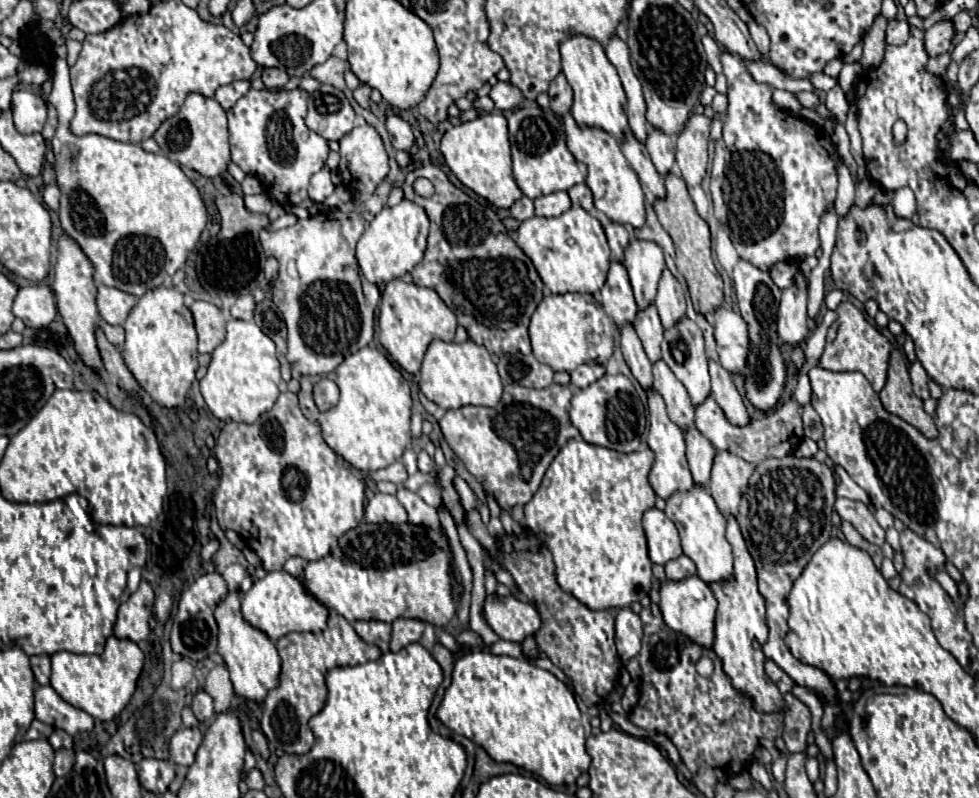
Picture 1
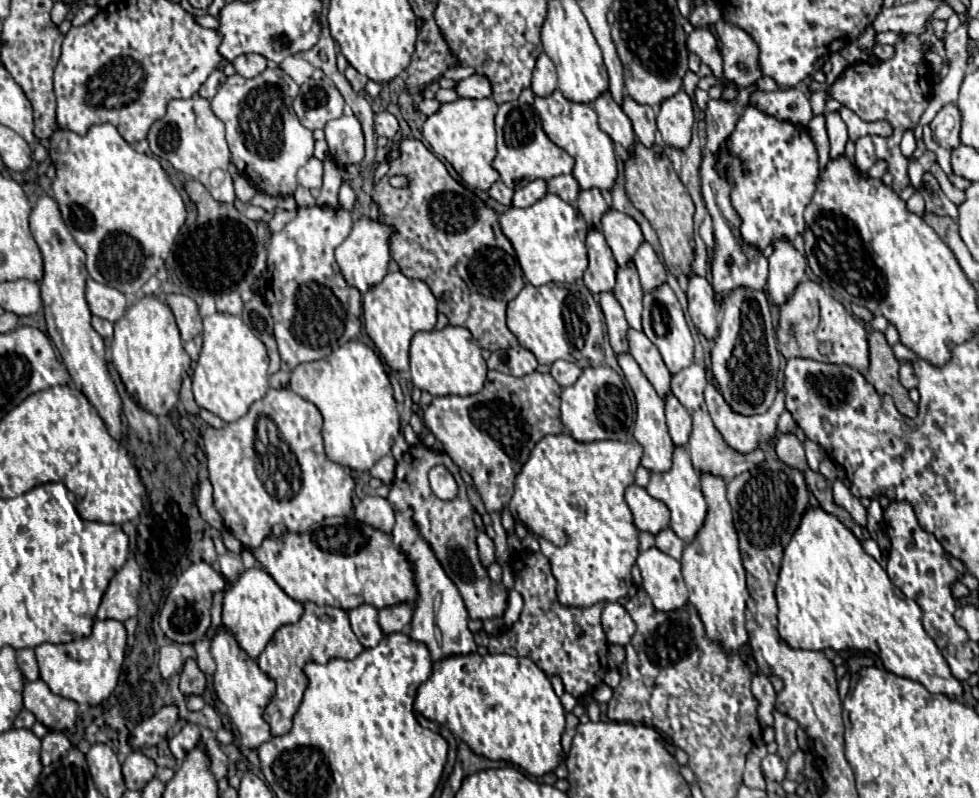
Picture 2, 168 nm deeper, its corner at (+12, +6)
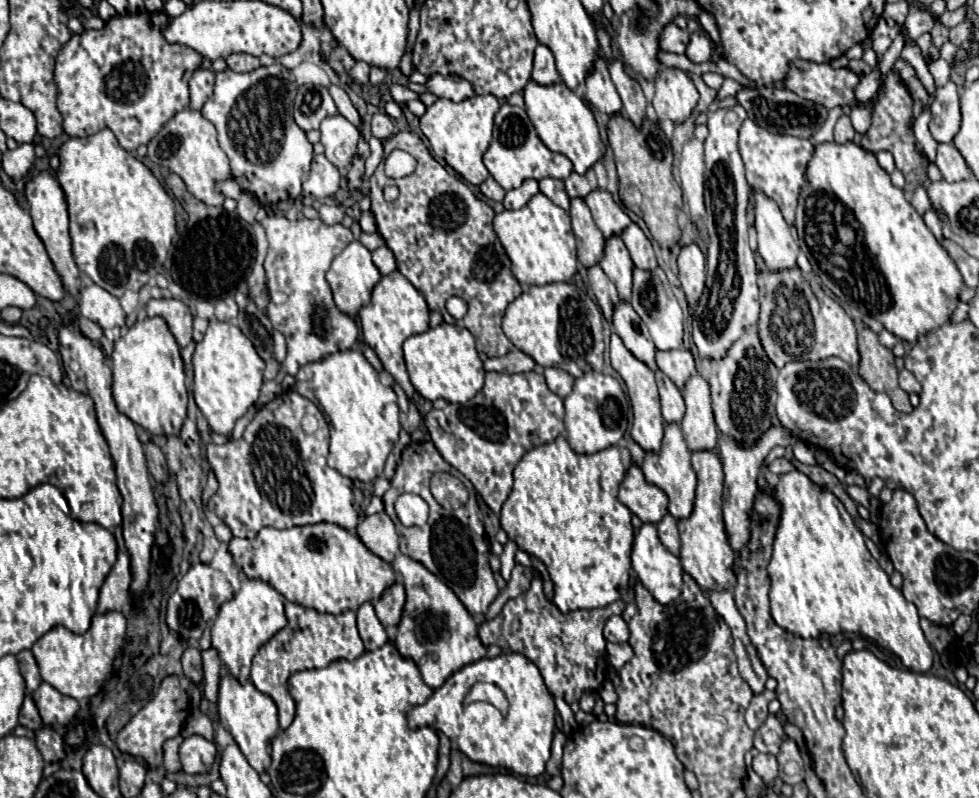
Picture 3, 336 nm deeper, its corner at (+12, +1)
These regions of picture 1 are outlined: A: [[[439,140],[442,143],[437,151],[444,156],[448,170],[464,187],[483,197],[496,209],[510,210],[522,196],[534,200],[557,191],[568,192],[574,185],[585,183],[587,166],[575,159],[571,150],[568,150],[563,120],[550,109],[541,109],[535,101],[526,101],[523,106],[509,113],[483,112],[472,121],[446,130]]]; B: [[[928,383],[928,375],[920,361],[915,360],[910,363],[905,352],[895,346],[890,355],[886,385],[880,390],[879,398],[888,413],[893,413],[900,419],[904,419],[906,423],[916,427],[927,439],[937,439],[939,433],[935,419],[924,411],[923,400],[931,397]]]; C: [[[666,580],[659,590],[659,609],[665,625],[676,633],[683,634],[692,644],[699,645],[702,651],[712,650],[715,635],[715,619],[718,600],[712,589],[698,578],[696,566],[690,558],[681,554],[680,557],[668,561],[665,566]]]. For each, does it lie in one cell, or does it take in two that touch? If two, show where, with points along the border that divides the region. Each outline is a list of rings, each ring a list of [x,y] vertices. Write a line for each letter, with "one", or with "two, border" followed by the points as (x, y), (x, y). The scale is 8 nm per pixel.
A: two, border (506, 113), (513, 179), (523, 195)
B: two, border (910, 363), (908, 365), (908, 376), (912, 385), (912, 391), (922, 400)
C: two, border (696, 575), (694, 574), (677, 581), (666, 580)

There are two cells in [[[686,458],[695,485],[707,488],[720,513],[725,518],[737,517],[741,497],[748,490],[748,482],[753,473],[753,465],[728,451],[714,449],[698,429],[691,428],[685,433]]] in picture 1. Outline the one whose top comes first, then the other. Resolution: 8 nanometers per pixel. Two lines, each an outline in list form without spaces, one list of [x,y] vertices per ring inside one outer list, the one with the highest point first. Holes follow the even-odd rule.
[[[698,429],[685,433],[686,458],[695,485],[707,488],[717,450]]]
[[[728,451],[716,452],[707,490],[725,518],[737,517],[741,497],[748,490],[753,465]]]

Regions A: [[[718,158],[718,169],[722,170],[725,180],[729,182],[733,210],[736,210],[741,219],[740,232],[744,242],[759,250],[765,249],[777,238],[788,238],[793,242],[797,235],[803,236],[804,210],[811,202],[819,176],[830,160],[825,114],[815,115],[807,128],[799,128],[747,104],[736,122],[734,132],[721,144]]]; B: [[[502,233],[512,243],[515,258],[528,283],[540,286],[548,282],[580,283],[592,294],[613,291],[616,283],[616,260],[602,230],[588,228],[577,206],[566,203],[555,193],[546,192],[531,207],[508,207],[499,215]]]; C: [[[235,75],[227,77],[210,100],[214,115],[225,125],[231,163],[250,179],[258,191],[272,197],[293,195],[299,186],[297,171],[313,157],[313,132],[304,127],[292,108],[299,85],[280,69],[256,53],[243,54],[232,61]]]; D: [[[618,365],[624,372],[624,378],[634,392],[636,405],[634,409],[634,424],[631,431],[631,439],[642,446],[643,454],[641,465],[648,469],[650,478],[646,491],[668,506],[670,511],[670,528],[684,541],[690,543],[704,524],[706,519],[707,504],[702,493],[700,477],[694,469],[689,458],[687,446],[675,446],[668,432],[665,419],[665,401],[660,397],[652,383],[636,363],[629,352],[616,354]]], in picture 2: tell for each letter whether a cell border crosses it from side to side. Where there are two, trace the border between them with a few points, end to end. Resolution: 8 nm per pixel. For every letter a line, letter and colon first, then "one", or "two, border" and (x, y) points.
A: two, border (807, 128), (817, 152), (818, 168), (821, 171)
B: two, border (589, 228), (584, 239), (587, 266), (581, 281)
C: two, border (269, 64), (259, 73), (250, 77), (236, 73)
D: two, border (674, 445), (671, 453), (671, 465), (664, 472), (650, 472)

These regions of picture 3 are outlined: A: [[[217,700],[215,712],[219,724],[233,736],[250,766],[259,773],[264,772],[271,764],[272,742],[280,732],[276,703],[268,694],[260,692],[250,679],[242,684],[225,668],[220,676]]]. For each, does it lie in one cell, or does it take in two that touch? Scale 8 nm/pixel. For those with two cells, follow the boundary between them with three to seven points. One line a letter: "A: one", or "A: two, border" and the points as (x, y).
A: one

